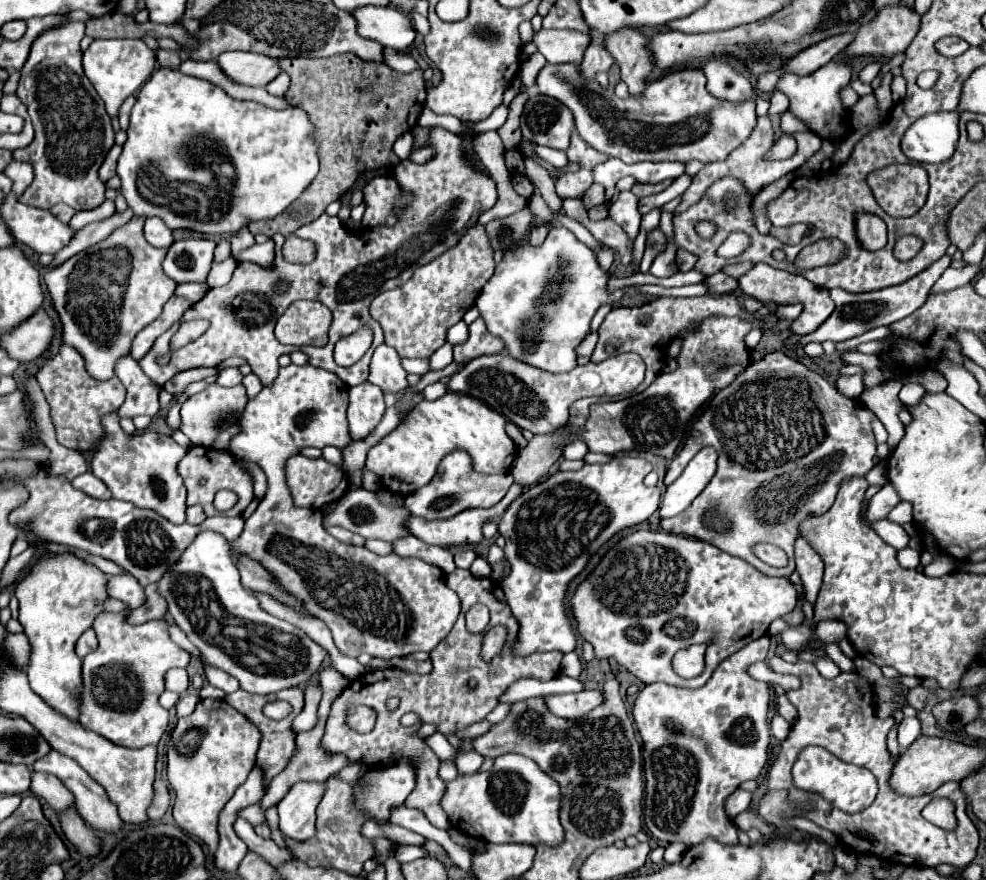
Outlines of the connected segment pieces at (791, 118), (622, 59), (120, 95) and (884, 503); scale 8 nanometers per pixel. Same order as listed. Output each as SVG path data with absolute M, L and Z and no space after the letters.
M786 111L786 113L782 113L782 119L780 119L782 123L780 123L780 129L782 129L782 133L798 133L798 131L810 131L808 127L806 127L806 123L802 123L794 113L790 113L790 111Z
M618 31L618 35L606 37L608 51L612 51L620 65L622 81L630 93L640 93L654 67L654 57L648 49L648 39L640 31Z
M96 39L82 55L84 75L90 79L102 101L106 103L106 111L110 115L118 113L122 101L132 95L154 71L154 51L146 47L142 39Z
M890 485L882 487L882 489L868 501L868 505L866 505L866 513L864 513L866 521L872 525L872 523L876 523L876 521L880 521L880 519L888 519L888 513L892 511L892 507L894 507L898 501L900 501L900 497L898 497L898 493L894 491L894 487L890 487Z

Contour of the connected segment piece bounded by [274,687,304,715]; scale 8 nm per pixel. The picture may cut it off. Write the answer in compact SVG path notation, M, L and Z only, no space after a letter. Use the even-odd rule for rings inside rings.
M300 687L278 691L274 697L276 697L276 699L282 699L282 701L288 701L288 703L294 707L292 715L298 715L298 713L302 711L302 707L304 707L304 691L302 691Z

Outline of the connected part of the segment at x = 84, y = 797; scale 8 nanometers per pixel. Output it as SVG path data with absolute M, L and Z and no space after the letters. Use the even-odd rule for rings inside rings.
M52 749L48 755L44 755L42 759L38 759L32 767L34 767L36 771L44 771L44 773L56 775L56 777L74 793L74 797L76 797L76 807L78 807L82 819L84 819L92 829L102 831L102 833L112 833L112 835L122 829L122 819L118 817L118 811L116 811L114 803L110 803L106 791L104 791L78 763L74 763L70 757L66 757L66 755L62 755L62 753L58 753L58 751Z

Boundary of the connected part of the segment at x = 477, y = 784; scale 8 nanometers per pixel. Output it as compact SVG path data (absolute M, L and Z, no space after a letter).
M518 753L498 757L490 771L474 773L470 777L458 775L456 781L446 783L442 807L450 817L450 825L464 835L484 839L488 843L522 843L558 847L564 841L560 825L560 787L550 779L532 759Z

